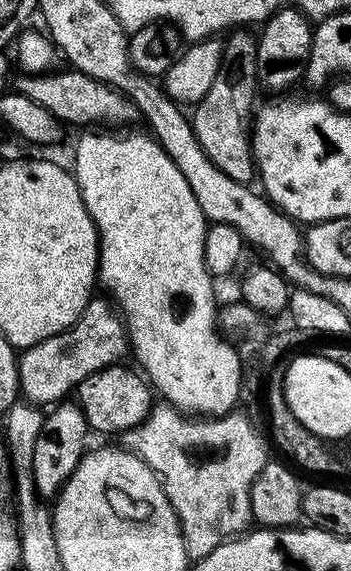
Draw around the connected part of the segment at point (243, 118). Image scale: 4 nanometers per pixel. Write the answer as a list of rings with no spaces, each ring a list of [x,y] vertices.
[[[245,28],[234,29],[228,35],[230,38],[224,39],[225,47],[223,48],[223,60],[219,60],[219,73],[215,75],[215,81],[207,91],[207,96],[203,96],[203,100],[199,100],[192,107],[191,125],[195,132],[195,140],[199,140],[199,148],[203,148],[203,152],[207,152],[211,164],[215,164],[215,168],[227,172],[227,176],[231,176],[231,180],[249,184],[252,183],[252,178],[253,181],[255,178],[251,123],[255,117],[253,97],[256,96],[257,90],[259,91],[259,83],[257,80],[257,38],[249,35],[247,31],[248,29]]]

